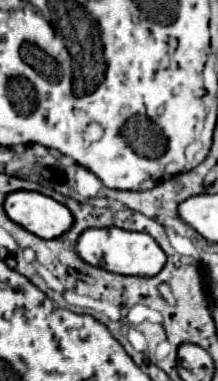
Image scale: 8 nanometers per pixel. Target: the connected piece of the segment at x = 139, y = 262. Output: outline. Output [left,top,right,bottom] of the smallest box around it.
[76,228,166,276]

